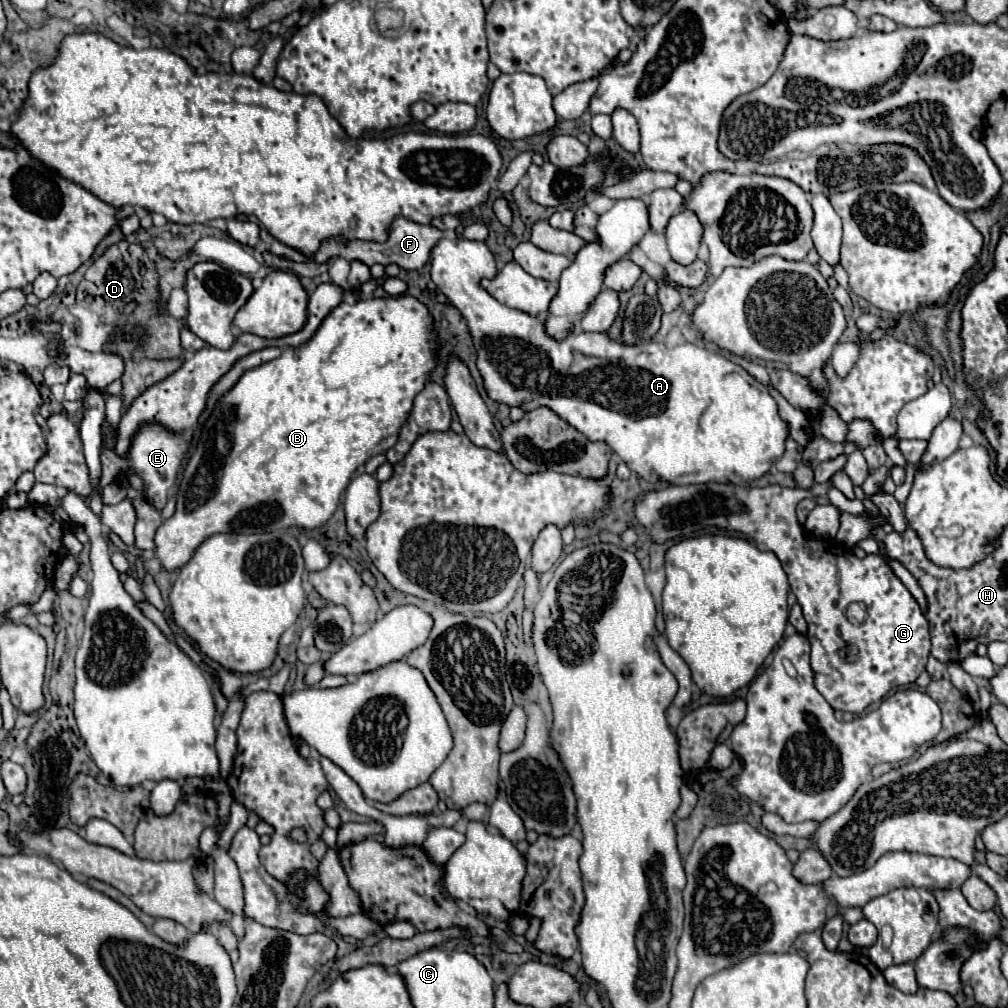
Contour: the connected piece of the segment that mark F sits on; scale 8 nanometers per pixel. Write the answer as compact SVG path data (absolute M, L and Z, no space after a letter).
M400 216L400 218L396 218L392 222L390 232L388 232L388 240L382 242L382 244L378 244L378 242L364 242L364 240L350 240L348 244L340 244L336 240L326 240L322 244L322 248L318 250L318 254L312 256L312 260L326 262L332 256L342 256L342 258L346 258L350 262L352 260L362 260L368 266L372 266L372 264L378 262L378 264L384 264L384 266L398 264L404 270L418 270L418 268L422 268L428 262L430 250L432 250L432 246L440 238L442 238L442 232L438 228L434 228L434 226L422 226L422 224L416 224L416 222L406 220L406 218Z

